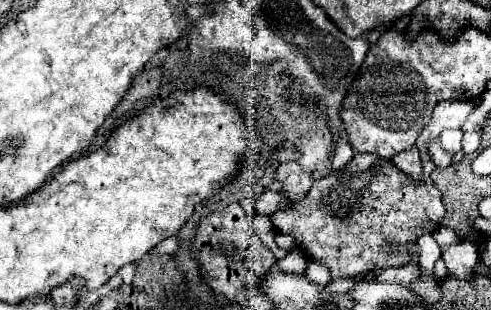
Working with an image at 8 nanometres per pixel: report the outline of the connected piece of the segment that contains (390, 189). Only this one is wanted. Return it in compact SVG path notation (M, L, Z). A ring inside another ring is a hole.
M441 101L435 105L431 121L423 127L416 141L423 165L423 179L419 183L391 161L357 153L349 165L315 181L305 199L295 201L285 211L275 211L271 215L273 225L279 233L293 235L297 249L303 251L309 261L327 265L331 281L359 277L371 269L405 267L413 257L409 245L425 233L435 233L445 215L441 193L431 179L435 163L427 151L427 141L453 125L454 129L462 128L473 109L473 101ZM393 247L397 247L397 251L393 251Z

